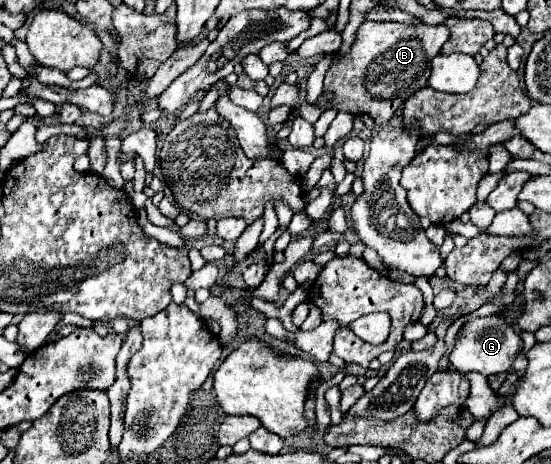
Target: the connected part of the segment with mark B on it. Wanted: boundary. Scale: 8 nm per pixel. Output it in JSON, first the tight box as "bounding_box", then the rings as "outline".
{"bounding_box":[325,21,449,125],"outline":[[[365,21],[357,29],[351,53],[337,59],[325,75],[325,89],[335,93],[331,101],[335,111],[369,113],[377,125],[385,125],[395,111],[427,85],[429,63],[449,39],[445,25],[411,23],[375,23]]]}

